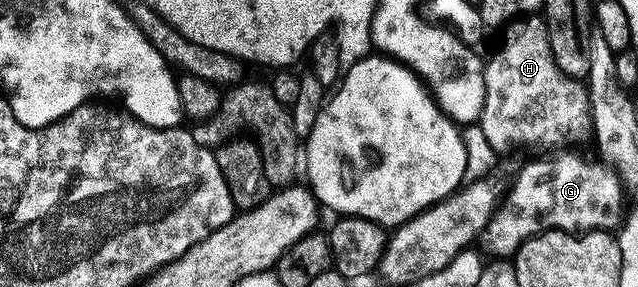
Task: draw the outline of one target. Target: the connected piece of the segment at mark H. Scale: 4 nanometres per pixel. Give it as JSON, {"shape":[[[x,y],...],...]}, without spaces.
{"shape":[[[527,16],[527,17],[524,17],[522,19],[522,21],[520,21],[518,23],[518,25],[519,24],[520,24],[520,26],[517,27],[516,30],[513,31],[512,34],[508,36],[507,43],[505,43],[504,46],[503,46],[503,51],[501,51],[500,54],[497,55],[496,58],[492,60],[492,62],[488,61],[486,63],[487,96],[486,96],[486,104],[484,106],[484,114],[483,114],[482,119],[481,119],[481,127],[483,126],[483,130],[481,130],[482,137],[486,138],[489,145],[491,145],[491,147],[494,148],[496,150],[496,152],[503,152],[503,150],[535,150],[535,149],[538,148],[538,146],[540,146],[540,148],[543,149],[543,150],[553,150],[553,151],[549,151],[549,152],[555,152],[555,151],[558,151],[560,148],[563,148],[563,147],[558,148],[558,146],[563,146],[563,145],[566,144],[566,142],[568,142],[568,144],[571,145],[571,146],[568,146],[568,147],[575,148],[575,145],[577,145],[578,142],[585,141],[587,137],[588,137],[588,139],[590,139],[592,137],[592,134],[593,134],[593,121],[591,119],[591,100],[590,100],[590,97],[589,97],[588,87],[586,85],[584,85],[584,83],[582,81],[580,81],[580,79],[571,78],[570,75],[566,74],[566,72],[564,72],[563,69],[560,68],[558,63],[555,62],[555,56],[554,56],[554,53],[551,50],[551,40],[550,40],[549,36],[547,35],[547,24],[546,24],[546,21],[544,21],[544,19],[542,17]]]}

